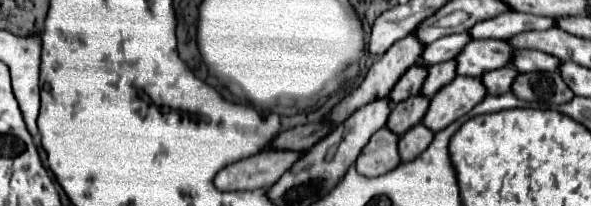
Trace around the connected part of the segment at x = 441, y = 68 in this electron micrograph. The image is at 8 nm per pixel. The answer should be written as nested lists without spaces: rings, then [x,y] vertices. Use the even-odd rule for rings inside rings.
[[[456,59],[454,61],[432,65],[430,71],[428,71],[426,83],[422,87],[422,95],[432,97],[436,91],[440,91],[444,85],[448,85],[456,77],[456,67],[458,67],[458,61]]]

